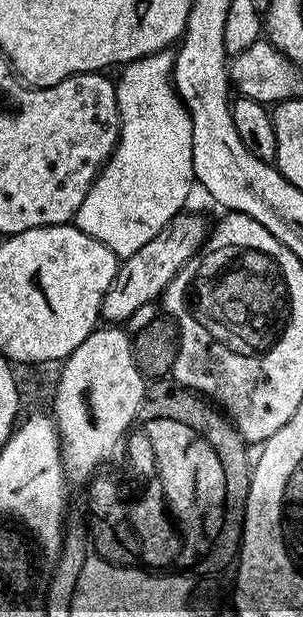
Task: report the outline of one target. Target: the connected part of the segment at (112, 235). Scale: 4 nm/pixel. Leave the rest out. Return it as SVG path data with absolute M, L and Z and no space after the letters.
M169 49L160 50L121 69L116 80L120 139L75 216L86 236L106 244L120 260L150 244L187 207L194 190L192 121L172 82L174 60Z

